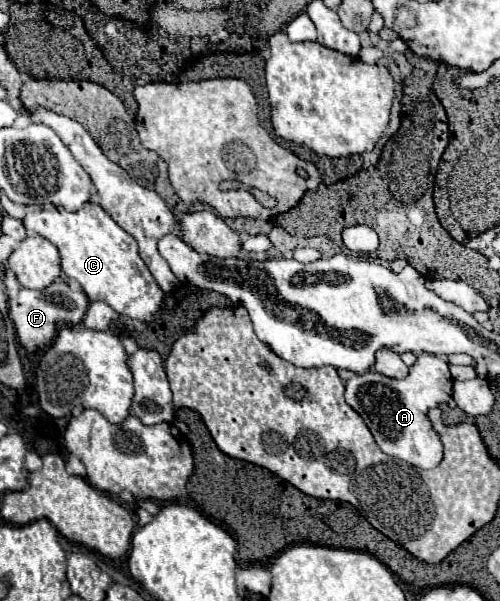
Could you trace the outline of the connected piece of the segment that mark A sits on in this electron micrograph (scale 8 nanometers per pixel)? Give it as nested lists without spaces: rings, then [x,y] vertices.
[[[421,353],[405,379],[391,379],[377,371],[353,375],[345,383],[345,401],[361,415],[383,453],[419,469],[433,469],[443,459],[443,445],[427,419],[427,411],[447,403],[451,399],[451,389],[453,379],[447,361],[438,355]]]

